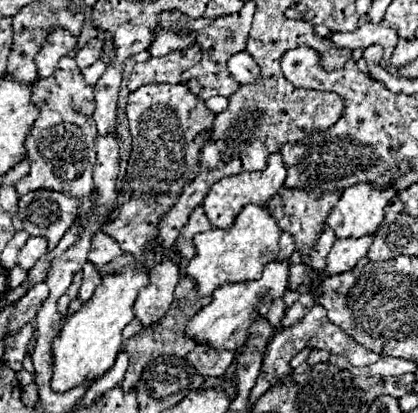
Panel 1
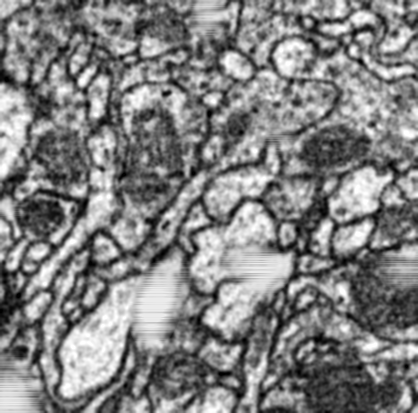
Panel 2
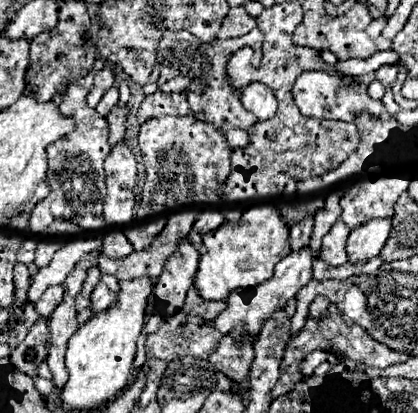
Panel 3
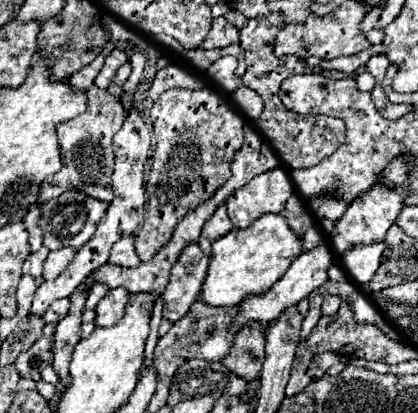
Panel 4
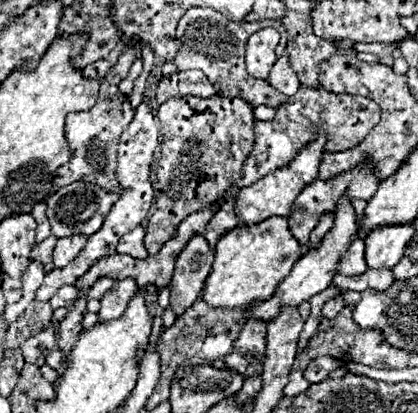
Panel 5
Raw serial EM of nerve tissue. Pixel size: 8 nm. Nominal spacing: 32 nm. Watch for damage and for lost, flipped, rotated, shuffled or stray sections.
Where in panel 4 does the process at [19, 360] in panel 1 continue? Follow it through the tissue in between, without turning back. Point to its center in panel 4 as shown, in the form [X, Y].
[29, 365]

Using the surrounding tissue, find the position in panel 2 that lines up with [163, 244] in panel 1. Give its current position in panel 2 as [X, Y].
[165, 244]

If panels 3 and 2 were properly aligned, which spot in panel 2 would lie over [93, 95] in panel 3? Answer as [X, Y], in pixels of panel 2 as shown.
[72, 71]

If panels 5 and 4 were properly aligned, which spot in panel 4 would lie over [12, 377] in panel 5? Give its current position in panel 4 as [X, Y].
[7, 393]

